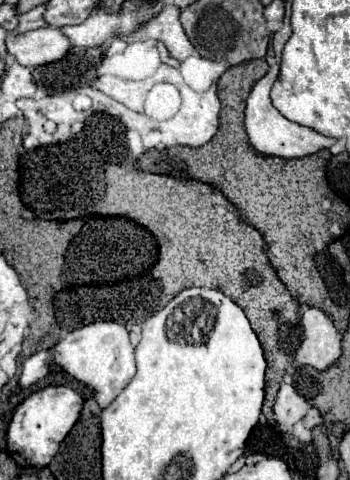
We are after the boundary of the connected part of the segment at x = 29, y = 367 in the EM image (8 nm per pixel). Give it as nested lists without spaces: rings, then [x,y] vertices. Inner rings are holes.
[[[94,322],[82,328],[76,328],[68,332],[54,348],[50,350],[40,350],[34,356],[30,356],[22,364],[20,372],[20,388],[26,390],[32,384],[40,382],[48,374],[48,364],[58,364],[62,366],[72,378],[92,386],[96,390],[96,402],[100,408],[108,408],[114,398],[124,390],[124,386],[130,382],[132,374],[136,372],[134,364],[134,352],[128,340],[128,330],[118,324],[118,322]]]

